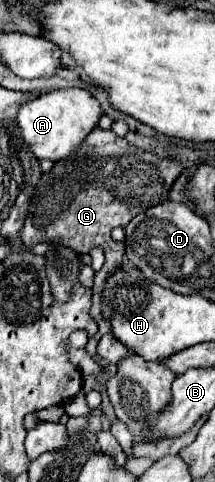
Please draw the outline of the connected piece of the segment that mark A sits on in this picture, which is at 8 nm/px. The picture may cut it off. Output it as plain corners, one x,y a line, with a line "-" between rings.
60,88
40,94
36,100
26,102
18,112
18,126
22,130
24,142
30,146
36,158
44,160
66,160
80,148
86,136
98,126
102,118
102,106
96,104
96,98
84,88

